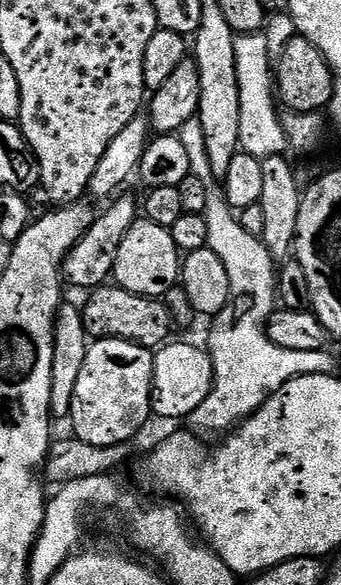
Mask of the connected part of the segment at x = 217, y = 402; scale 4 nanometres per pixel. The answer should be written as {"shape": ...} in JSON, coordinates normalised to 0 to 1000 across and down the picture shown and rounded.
{"shape":[[[584,203],[545,207],[522,229],[545,262],[557,262],[563,297],[604,313],[604,357],[595,369],[610,393],[607,421],[639,432],[639,439],[651,439],[651,453],[663,453],[663,474],[674,474],[669,520],[619,547],[622,568],[604,585],[604,598],[622,609],[628,624],[628,658],[616,679],[604,679],[604,685],[569,699],[557,730],[575,740],[669,740],[733,715],[806,668],[827,665],[827,658],[880,641],[906,639],[906,615],[859,600],[818,600],[789,588],[780,564],[786,542],[815,518],[812,451],[780,426],[774,410],[710,391],[701,373],[657,342],[654,318],[625,309]]]}

